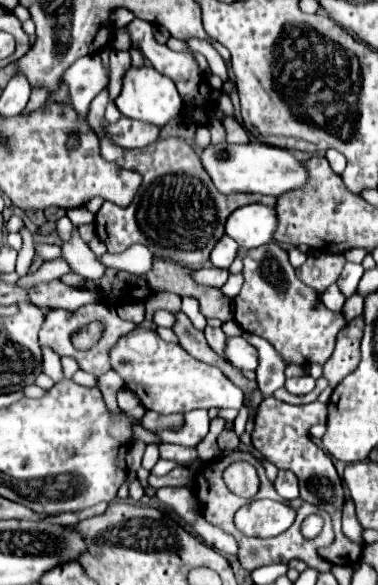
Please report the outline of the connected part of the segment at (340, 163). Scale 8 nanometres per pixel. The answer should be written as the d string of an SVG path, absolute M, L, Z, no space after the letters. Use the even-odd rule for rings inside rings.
M328 150L328 152L326 152L326 158L328 158L328 162L330 162L330 166L332 166L332 170L334 170L336 174L342 174L342 172L344 172L344 168L346 168L346 158L344 158L340 152Z

